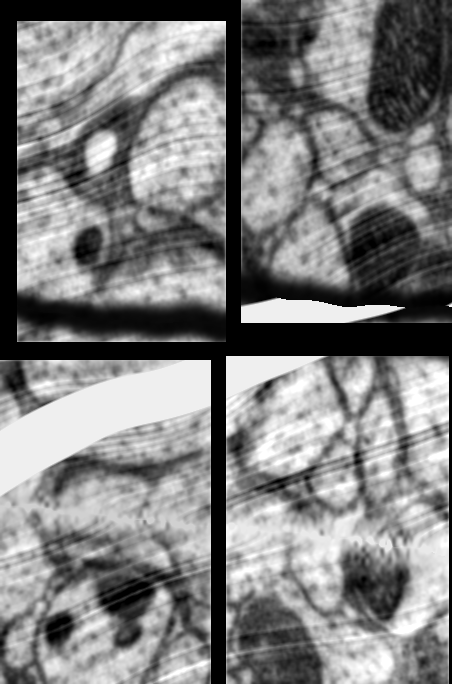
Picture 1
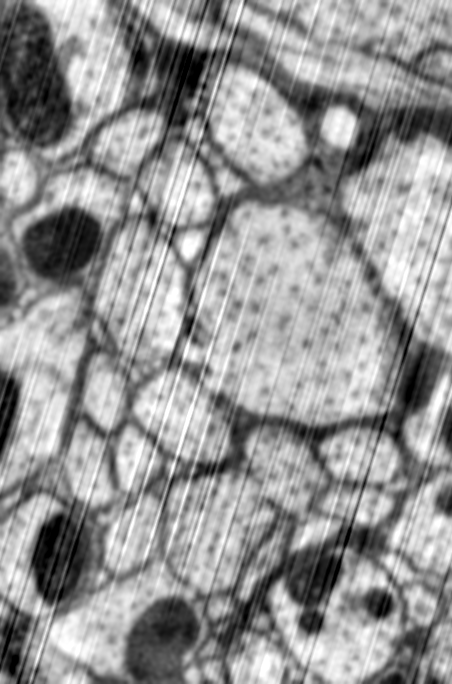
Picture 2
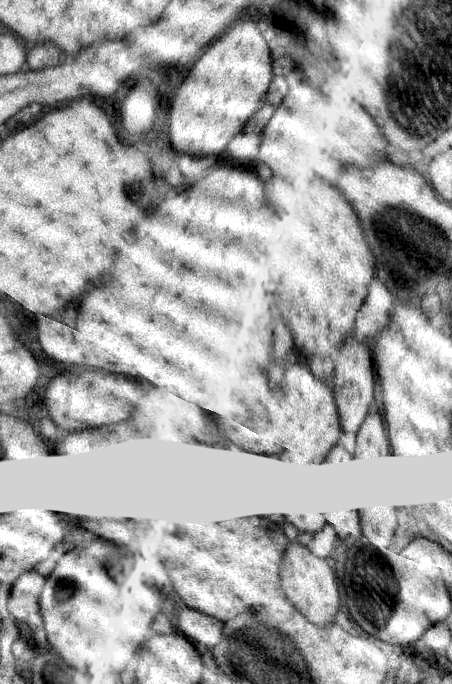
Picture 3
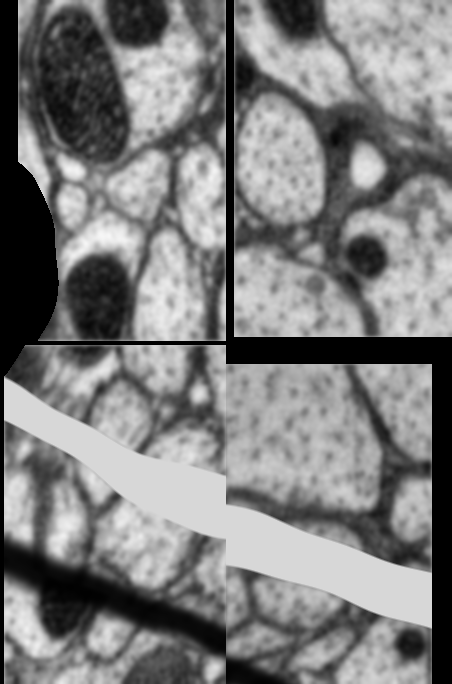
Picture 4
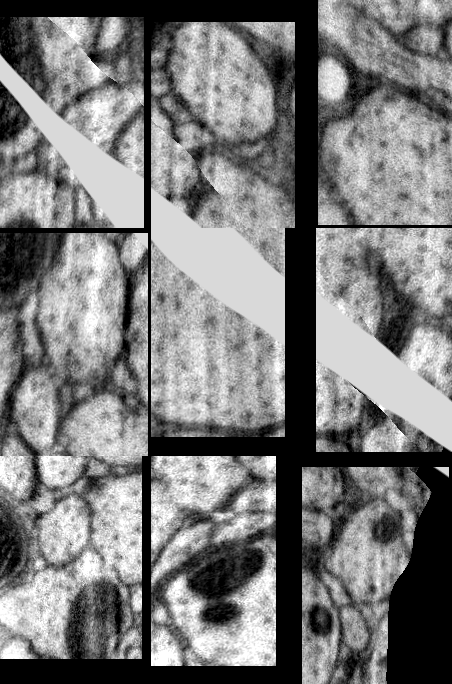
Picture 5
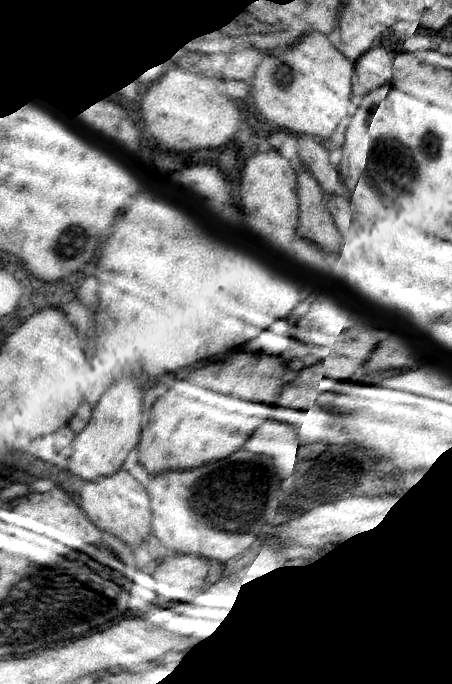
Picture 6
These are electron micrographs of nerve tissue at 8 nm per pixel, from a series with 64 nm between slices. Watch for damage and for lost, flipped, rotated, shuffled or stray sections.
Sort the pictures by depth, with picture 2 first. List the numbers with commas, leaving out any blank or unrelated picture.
2, 5, 3, 1, 6, 4

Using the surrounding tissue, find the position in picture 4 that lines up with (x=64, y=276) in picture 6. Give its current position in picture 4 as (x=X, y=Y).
(x=343, y=239)

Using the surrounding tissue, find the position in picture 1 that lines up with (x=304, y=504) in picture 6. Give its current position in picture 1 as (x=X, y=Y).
(x=447, y=276)

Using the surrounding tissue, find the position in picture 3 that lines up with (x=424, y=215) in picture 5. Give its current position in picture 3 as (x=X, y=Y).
(x=43, y=230)

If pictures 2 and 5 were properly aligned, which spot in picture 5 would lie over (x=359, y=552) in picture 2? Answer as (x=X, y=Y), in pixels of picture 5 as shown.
(x=306, y=572)

